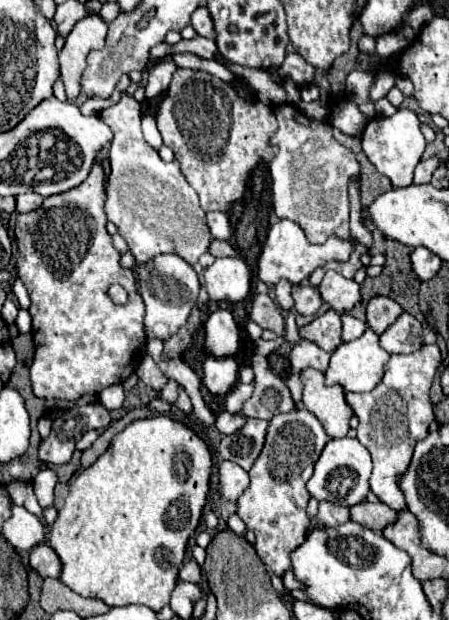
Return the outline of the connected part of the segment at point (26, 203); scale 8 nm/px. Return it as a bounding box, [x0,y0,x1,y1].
[16,191,44,213]

